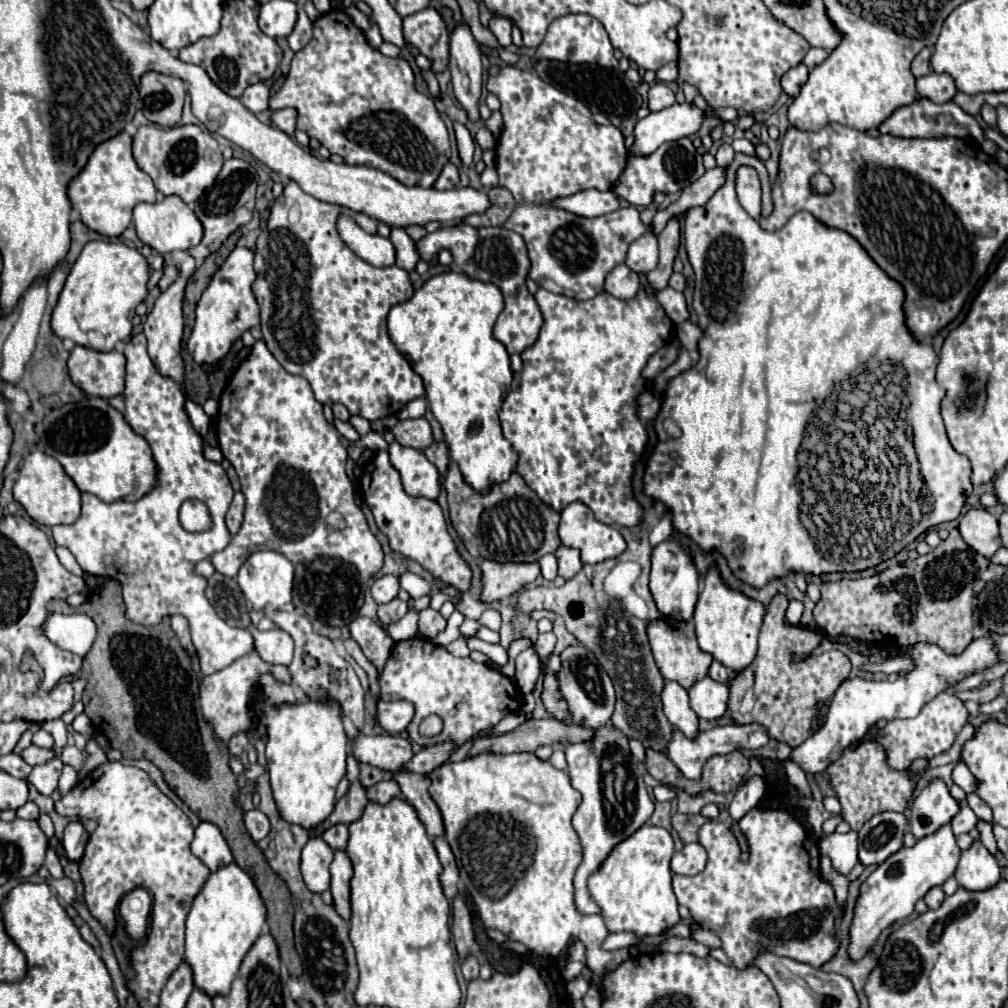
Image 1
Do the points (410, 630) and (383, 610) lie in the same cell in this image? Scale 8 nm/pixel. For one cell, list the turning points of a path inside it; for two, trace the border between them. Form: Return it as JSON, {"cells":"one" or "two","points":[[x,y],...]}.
{"cells":"two","points":[[386,628],[388,627],[388,625],[393,625],[394,623],[400,621],[400,619],[403,619],[406,616],[406,613],[409,611],[409,609]]}

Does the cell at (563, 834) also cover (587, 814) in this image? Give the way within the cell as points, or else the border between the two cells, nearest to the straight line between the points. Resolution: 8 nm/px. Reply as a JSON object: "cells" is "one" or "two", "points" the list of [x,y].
{"cells":"two","points":[[567,770],[572,787],[581,795],[580,806],[572,817],[572,827],[580,840],[583,853],[580,866],[576,869],[573,878],[574,888]]}

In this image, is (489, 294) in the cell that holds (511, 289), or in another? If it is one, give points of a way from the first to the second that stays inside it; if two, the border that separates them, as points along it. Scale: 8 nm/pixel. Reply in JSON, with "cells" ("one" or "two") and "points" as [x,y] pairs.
{"cells":"two","points":[[454,268],[457,272],[467,275],[470,279],[483,281],[484,283],[493,283],[502,292],[505,305],[494,325],[493,336],[505,347]]}

